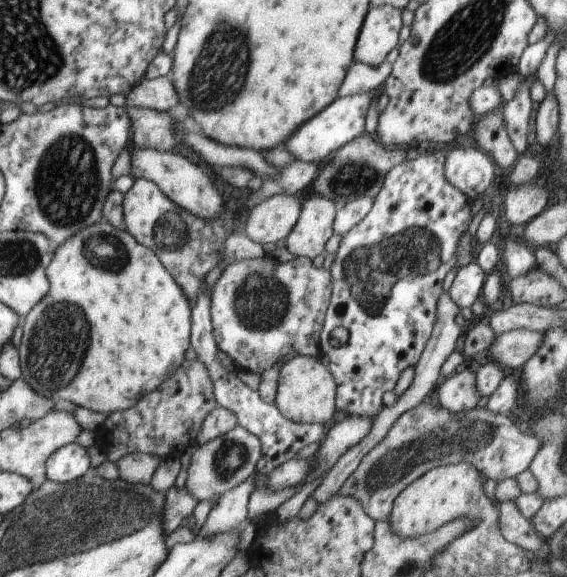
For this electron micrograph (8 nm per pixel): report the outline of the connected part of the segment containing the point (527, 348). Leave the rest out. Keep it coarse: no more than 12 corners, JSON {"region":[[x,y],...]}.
{"region":[[544,332],[497,334],[490,359],[517,371],[543,343]]}

